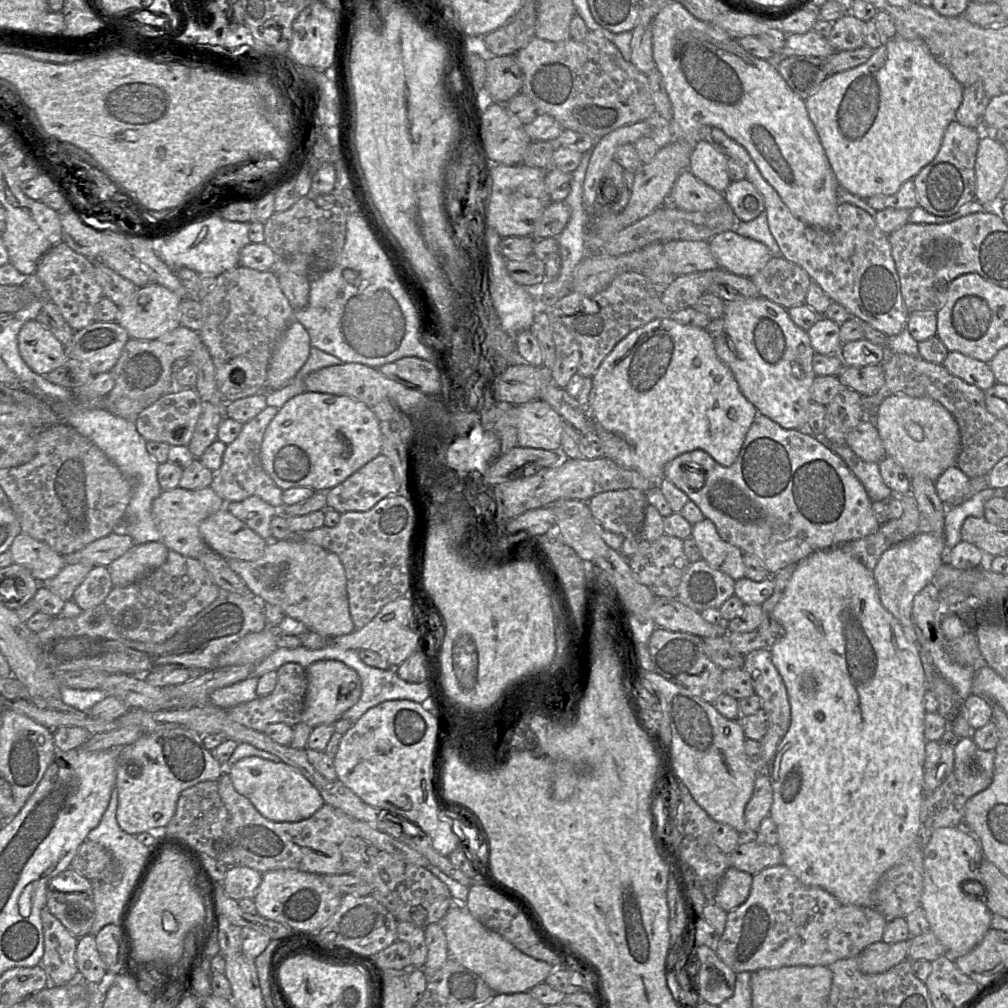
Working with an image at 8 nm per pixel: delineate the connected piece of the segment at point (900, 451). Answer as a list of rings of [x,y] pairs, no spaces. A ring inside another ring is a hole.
[[[890,395],[878,407],[874,423],[886,451],[885,457],[893,458],[909,477],[925,476],[935,482],[947,468],[956,466],[961,448],[959,426],[953,415],[938,401],[930,397]]]

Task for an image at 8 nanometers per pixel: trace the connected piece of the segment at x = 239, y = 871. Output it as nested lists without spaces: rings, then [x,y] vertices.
[[[243,865],[228,867],[222,882],[225,893],[234,900],[253,899],[262,881],[263,873]]]

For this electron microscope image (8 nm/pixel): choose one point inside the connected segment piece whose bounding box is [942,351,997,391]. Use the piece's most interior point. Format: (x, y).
(973, 371)

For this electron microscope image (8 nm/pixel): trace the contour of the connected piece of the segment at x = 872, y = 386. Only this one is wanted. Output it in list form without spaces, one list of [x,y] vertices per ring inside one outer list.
[[[881,364],[854,367],[845,365],[838,378],[844,386],[861,395],[876,393],[885,383],[885,374]]]

